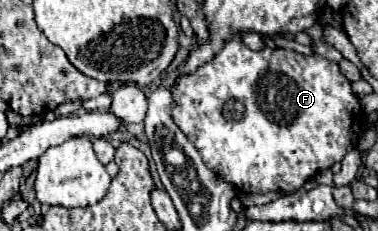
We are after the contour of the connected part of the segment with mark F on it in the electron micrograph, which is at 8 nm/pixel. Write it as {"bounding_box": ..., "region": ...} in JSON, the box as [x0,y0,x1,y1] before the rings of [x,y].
{"bounding_box":[172,39,362,193],"region":[[[230,39],[224,43],[222,51],[214,55],[212,61],[200,65],[194,73],[180,73],[178,79],[172,85],[172,97],[174,97],[174,107],[172,107],[172,119],[174,123],[184,131],[184,135],[190,139],[190,143],[198,149],[198,153],[202,155],[204,163],[208,169],[212,169],[216,175],[220,175],[224,181],[228,181],[230,185],[234,185],[238,191],[242,193],[270,193],[270,191],[284,191],[284,193],[292,193],[302,189],[302,185],[312,179],[316,173],[330,169],[334,163],[342,161],[342,157],[358,145],[358,133],[360,133],[360,117],[362,117],[362,107],[358,97],[352,91],[352,85],[348,79],[344,79],[344,75],[338,69],[338,63],[332,63],[328,59],[324,59],[322,55],[302,55],[290,49],[280,49],[280,47],[264,47],[260,51],[252,51],[248,49],[242,41],[238,39]]]}

